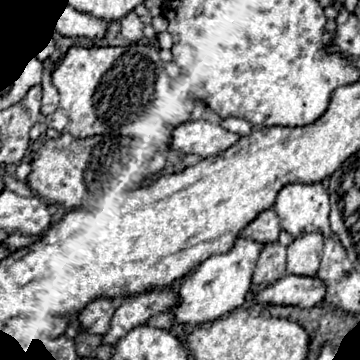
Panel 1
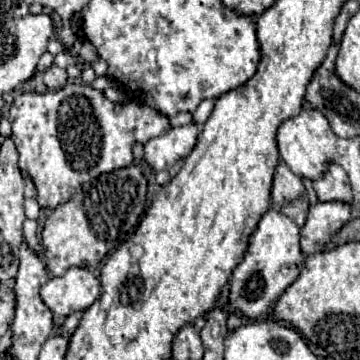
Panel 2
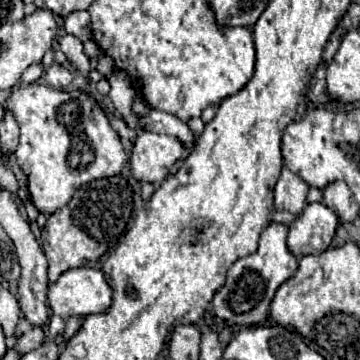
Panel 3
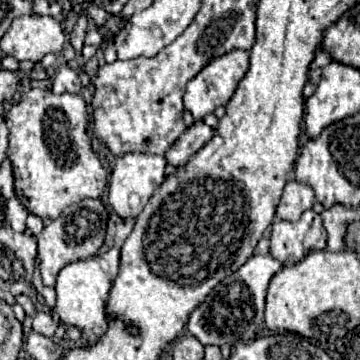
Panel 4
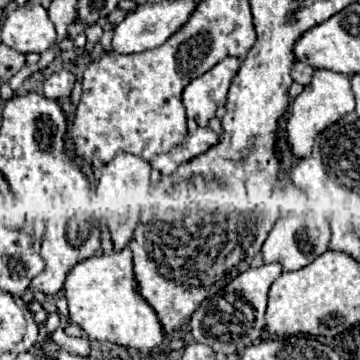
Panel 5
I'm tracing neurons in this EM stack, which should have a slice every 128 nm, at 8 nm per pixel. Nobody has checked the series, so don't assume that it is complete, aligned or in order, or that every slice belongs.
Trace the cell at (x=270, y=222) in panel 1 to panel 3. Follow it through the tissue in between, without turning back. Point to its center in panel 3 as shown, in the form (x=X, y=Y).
(x=291, y=194)

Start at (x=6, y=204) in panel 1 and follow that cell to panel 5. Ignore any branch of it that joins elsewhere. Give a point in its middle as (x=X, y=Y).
(x=102, y=299)

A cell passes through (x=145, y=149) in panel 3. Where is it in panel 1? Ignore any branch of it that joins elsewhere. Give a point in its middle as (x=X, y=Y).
(x=203, y=139)

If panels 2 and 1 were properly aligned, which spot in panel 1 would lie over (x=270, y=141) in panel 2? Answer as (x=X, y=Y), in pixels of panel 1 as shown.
(x=279, y=194)

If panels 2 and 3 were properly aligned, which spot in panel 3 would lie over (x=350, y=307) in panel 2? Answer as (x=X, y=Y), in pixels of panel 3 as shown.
(x=350, y=307)

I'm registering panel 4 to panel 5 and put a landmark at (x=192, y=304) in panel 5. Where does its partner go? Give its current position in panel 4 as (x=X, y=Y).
(x=186, y=304)

